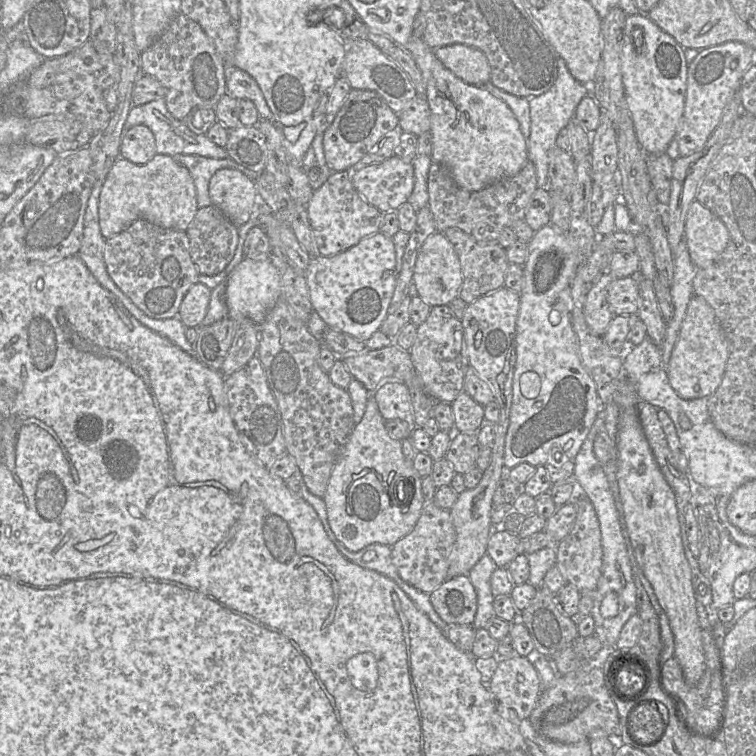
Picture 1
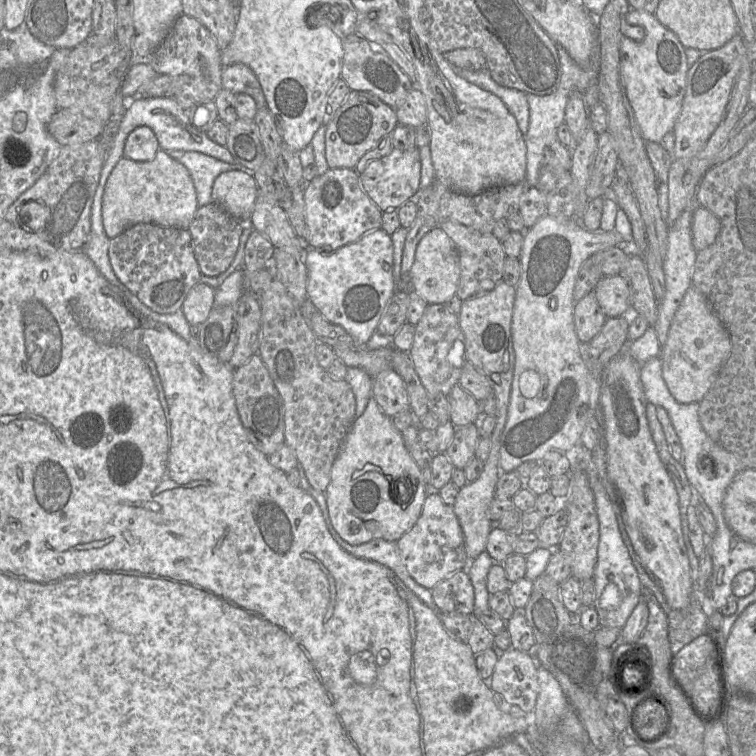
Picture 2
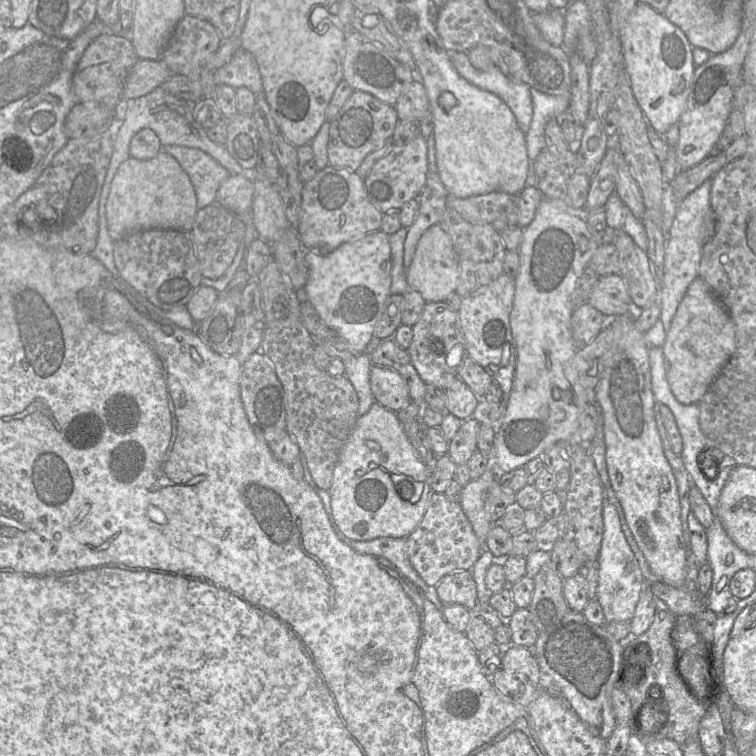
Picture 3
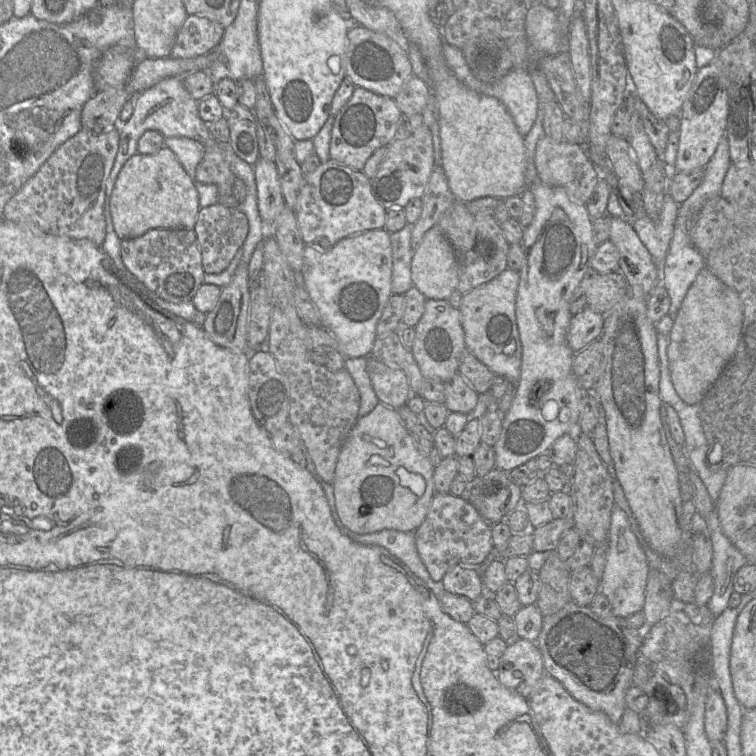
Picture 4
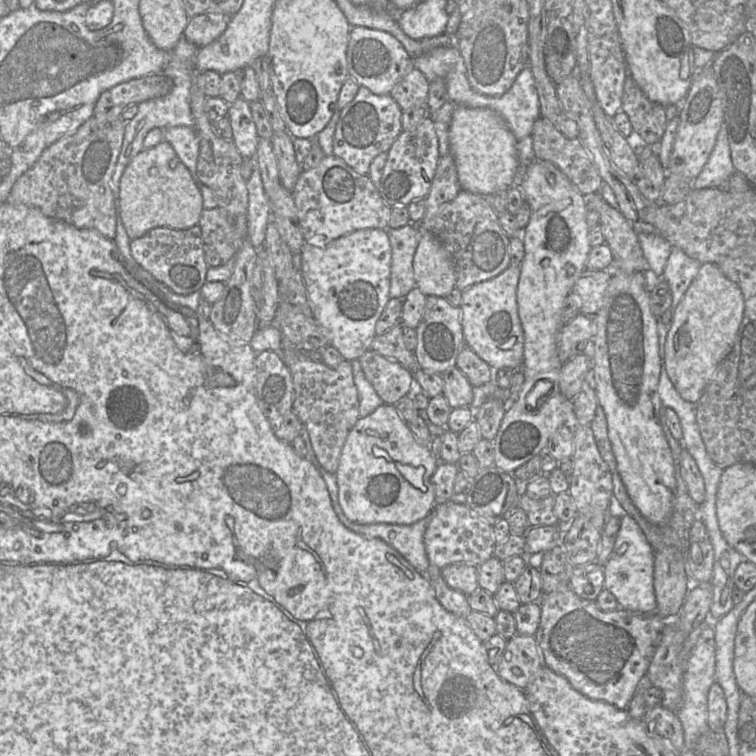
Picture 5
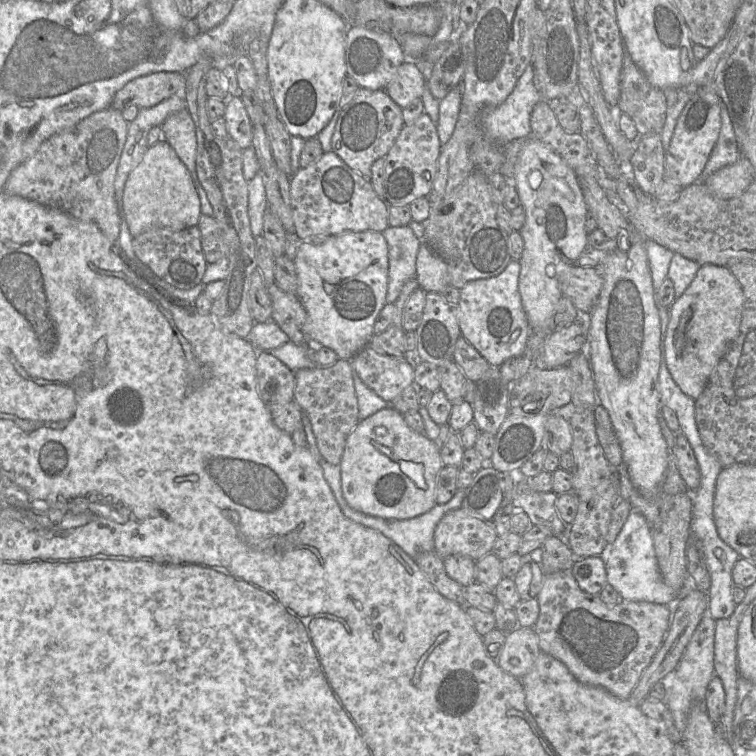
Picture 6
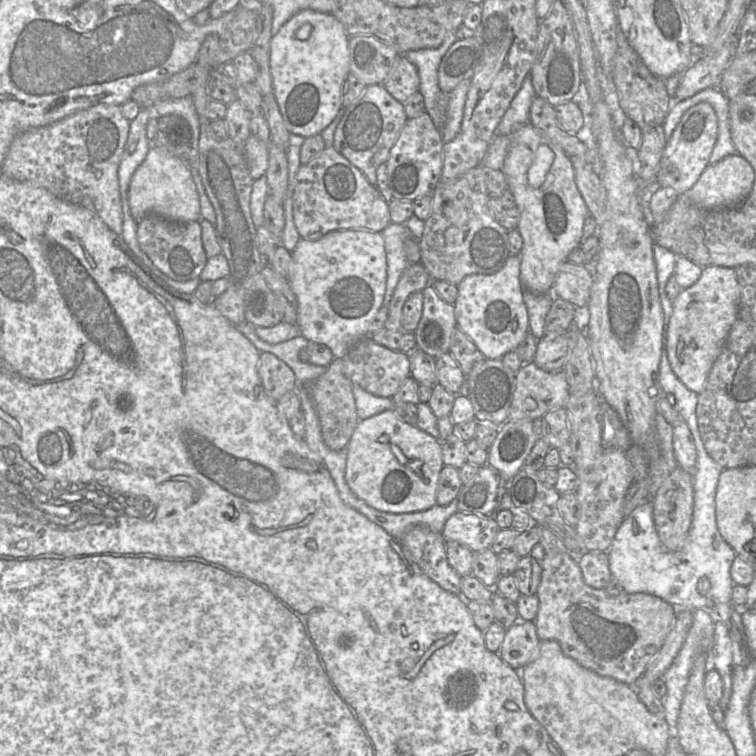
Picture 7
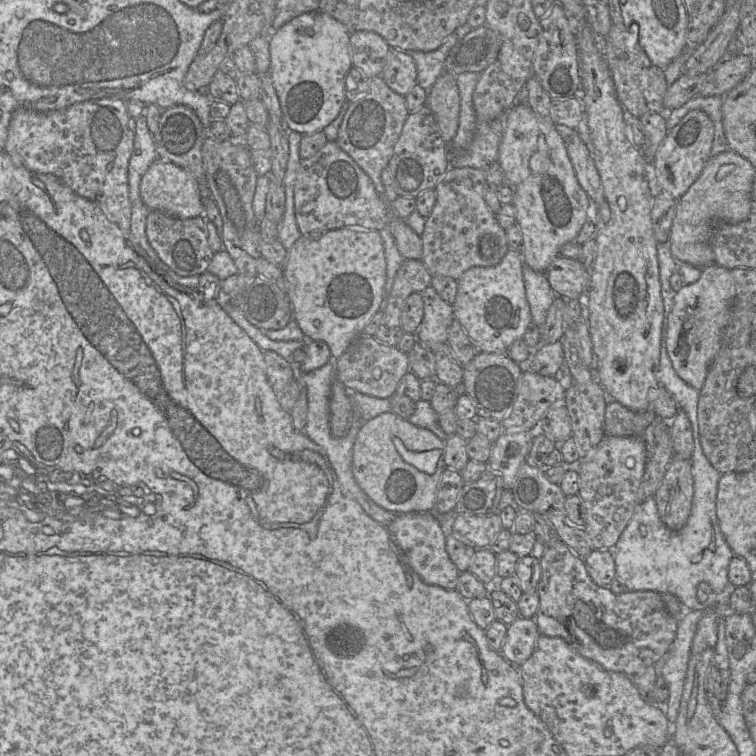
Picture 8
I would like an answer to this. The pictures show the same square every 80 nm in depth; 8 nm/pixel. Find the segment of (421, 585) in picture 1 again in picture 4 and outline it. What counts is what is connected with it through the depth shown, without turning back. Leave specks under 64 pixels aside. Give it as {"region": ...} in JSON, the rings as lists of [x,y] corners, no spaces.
{"region":[[[435,493],[424,521],[414,532],[417,552],[430,579],[440,582],[445,573],[455,566],[477,568],[488,563],[494,551],[491,527],[462,497]]]}

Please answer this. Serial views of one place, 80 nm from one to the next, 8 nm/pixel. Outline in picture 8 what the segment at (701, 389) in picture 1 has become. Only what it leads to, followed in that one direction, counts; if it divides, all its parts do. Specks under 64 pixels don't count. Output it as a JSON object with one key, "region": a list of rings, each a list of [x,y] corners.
{"region":[[[715,263],[702,269],[698,281],[683,285],[675,292],[668,317],[667,353],[677,375],[696,390],[700,391],[704,386],[709,369],[719,352],[735,293],[732,271]]]}

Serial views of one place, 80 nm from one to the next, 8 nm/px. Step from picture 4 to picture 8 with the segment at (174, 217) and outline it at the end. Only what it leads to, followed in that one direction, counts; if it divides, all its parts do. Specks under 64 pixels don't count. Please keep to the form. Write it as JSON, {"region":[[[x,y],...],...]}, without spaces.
{"region":[[[155,160],[143,175],[139,190],[141,200],[151,211],[160,211],[179,219],[204,216],[197,179],[190,171],[169,161]]]}

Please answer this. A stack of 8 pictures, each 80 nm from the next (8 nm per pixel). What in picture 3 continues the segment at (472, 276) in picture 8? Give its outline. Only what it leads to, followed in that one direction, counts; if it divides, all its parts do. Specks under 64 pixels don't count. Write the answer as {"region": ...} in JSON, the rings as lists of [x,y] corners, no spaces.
{"region":[[[502,273],[490,284],[462,297],[458,310],[467,357],[480,365],[502,389],[505,408],[516,370],[516,345],[510,327],[514,295],[515,279]]]}

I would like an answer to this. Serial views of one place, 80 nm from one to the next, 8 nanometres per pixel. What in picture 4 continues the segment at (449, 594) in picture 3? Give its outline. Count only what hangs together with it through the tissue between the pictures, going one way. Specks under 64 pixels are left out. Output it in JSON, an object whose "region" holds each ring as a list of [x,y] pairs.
{"region":[[[455,566],[445,573],[441,583],[446,592],[466,597],[470,601],[485,592],[482,573],[477,568]]]}

